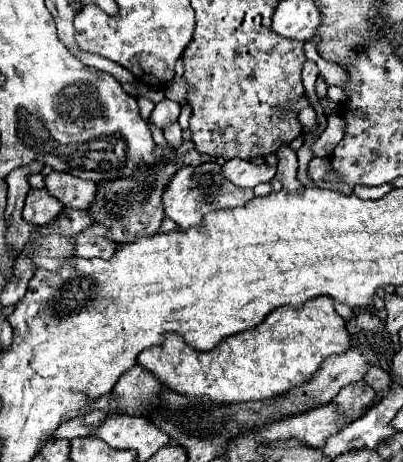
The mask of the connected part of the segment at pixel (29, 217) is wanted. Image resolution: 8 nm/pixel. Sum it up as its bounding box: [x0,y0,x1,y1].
[23,187,63,225]

